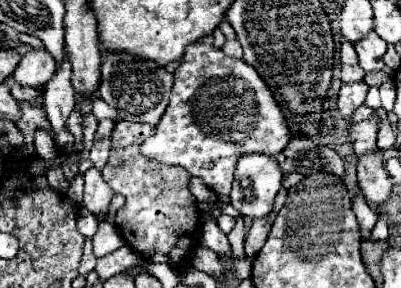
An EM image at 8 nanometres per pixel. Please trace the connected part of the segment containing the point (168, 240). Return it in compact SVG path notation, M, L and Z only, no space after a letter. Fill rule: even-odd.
M119 121L111 135L111 155L103 173L105 183L125 197L123 209L115 211L115 225L125 243L149 263L165 263L173 269L191 265L189 257L199 245L201 211L197 209L193 193L189 193L189 173L181 167L159 165L141 155L139 145L153 135L153 127L145 123Z

